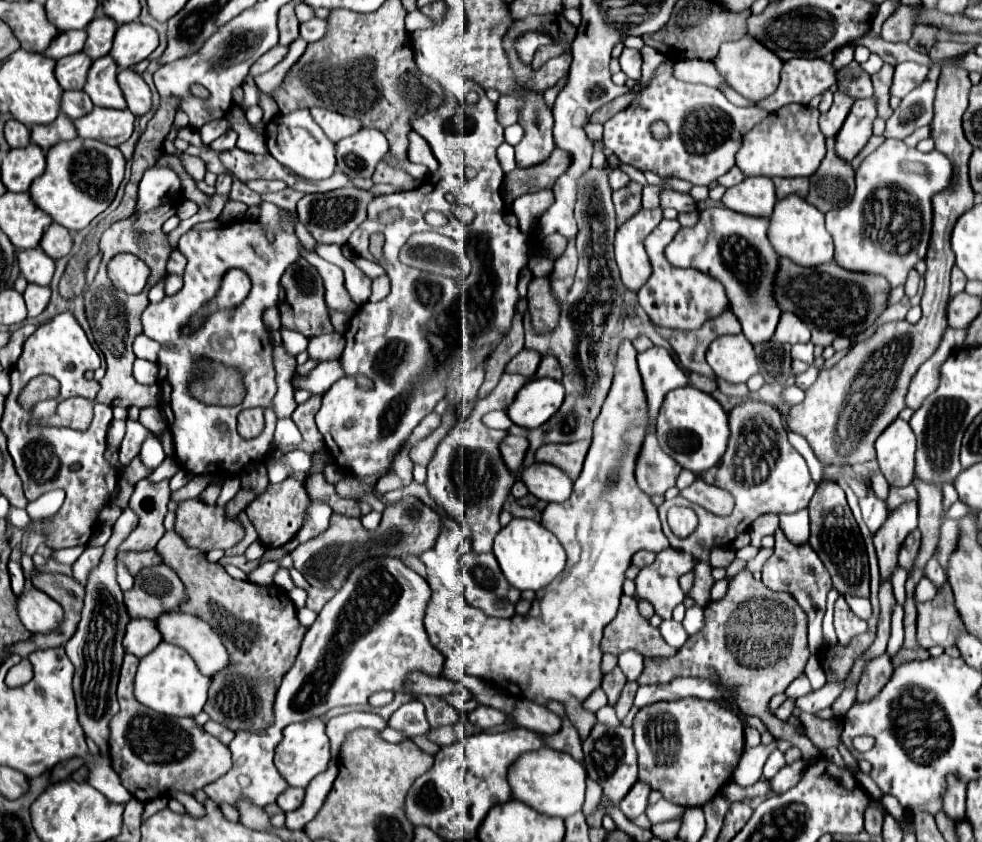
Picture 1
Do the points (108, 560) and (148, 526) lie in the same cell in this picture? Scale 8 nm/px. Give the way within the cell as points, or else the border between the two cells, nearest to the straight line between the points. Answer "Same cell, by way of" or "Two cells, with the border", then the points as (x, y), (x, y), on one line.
Two cells, with the border (119, 551), (119, 547), (130, 537), (130, 534), (136, 529), (136, 526), (138, 526), (139, 522), (138, 515), (133, 511), (133, 509), (129, 507)

